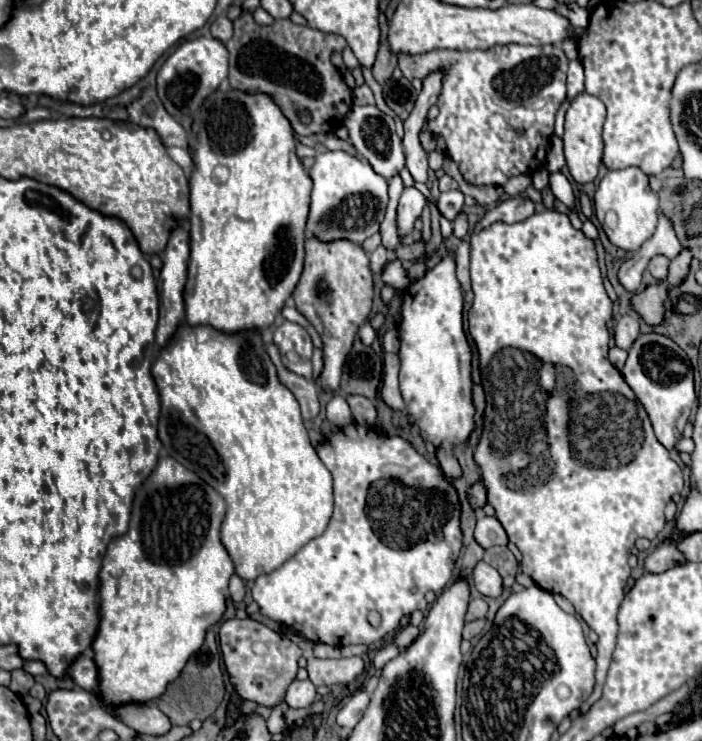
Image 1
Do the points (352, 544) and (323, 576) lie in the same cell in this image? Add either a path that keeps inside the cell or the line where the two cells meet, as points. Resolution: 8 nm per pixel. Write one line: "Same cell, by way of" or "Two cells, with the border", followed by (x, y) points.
Same cell, by way of (344, 556)

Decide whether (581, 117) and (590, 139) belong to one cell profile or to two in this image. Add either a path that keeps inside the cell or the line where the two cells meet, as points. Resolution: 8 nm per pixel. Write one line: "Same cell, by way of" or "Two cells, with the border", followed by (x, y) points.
Same cell, by way of (586, 127)

